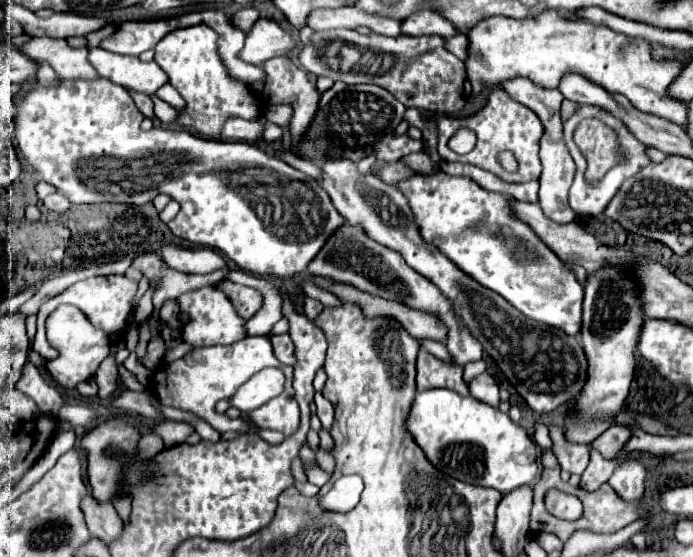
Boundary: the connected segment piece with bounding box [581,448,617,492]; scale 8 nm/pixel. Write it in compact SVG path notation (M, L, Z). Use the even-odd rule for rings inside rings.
M591 448L591 462L581 476L581 488L587 492L597 490L601 484L605 484L611 478L615 466L617 466L615 462L605 462L601 454L597 454L597 450Z

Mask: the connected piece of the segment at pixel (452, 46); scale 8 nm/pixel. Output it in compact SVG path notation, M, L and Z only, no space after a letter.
M457 34L453 38L447 38L445 40L445 46L449 48L451 54L455 54L459 60L467 60L467 48L469 48L469 40L465 34Z

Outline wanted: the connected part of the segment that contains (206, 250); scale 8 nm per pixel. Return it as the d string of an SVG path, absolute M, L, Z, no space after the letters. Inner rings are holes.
M169 244L161 248L161 254L169 268L185 274L209 274L225 266L223 256L209 247L198 246L191 250Z

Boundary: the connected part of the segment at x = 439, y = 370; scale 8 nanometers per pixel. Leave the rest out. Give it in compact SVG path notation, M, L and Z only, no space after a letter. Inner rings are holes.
M421 348L417 356L417 390L429 388L449 388L461 396L469 396L469 388L463 382L463 368L437 360Z

